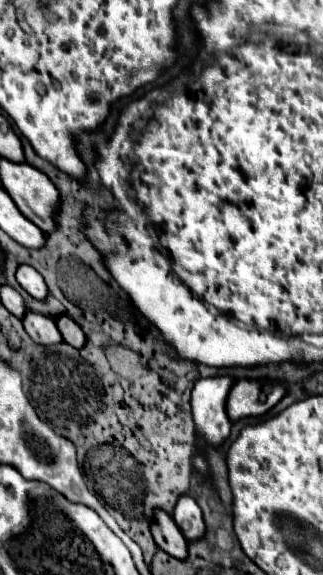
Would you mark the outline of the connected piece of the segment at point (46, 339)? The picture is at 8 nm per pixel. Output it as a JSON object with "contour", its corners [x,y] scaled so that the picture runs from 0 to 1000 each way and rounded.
{"contour":[[[80,539],[80,550],[68,553],[74,574],[87,577],[87,584],[130,602],[155,602],[167,595],[192,595],[192,584],[180,577],[180,570],[167,567],[167,557],[155,550]]]}

